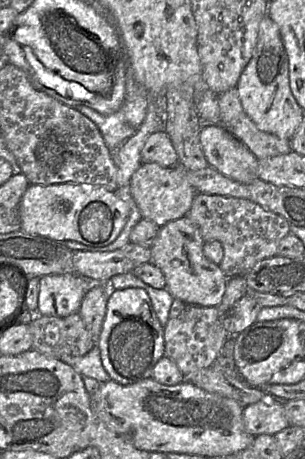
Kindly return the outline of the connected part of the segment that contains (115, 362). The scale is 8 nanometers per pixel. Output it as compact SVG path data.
M119 289L108 297L106 314L96 346L100 350L102 365L111 380L121 385L131 385L152 377L154 366L165 356L164 328L144 289Z

